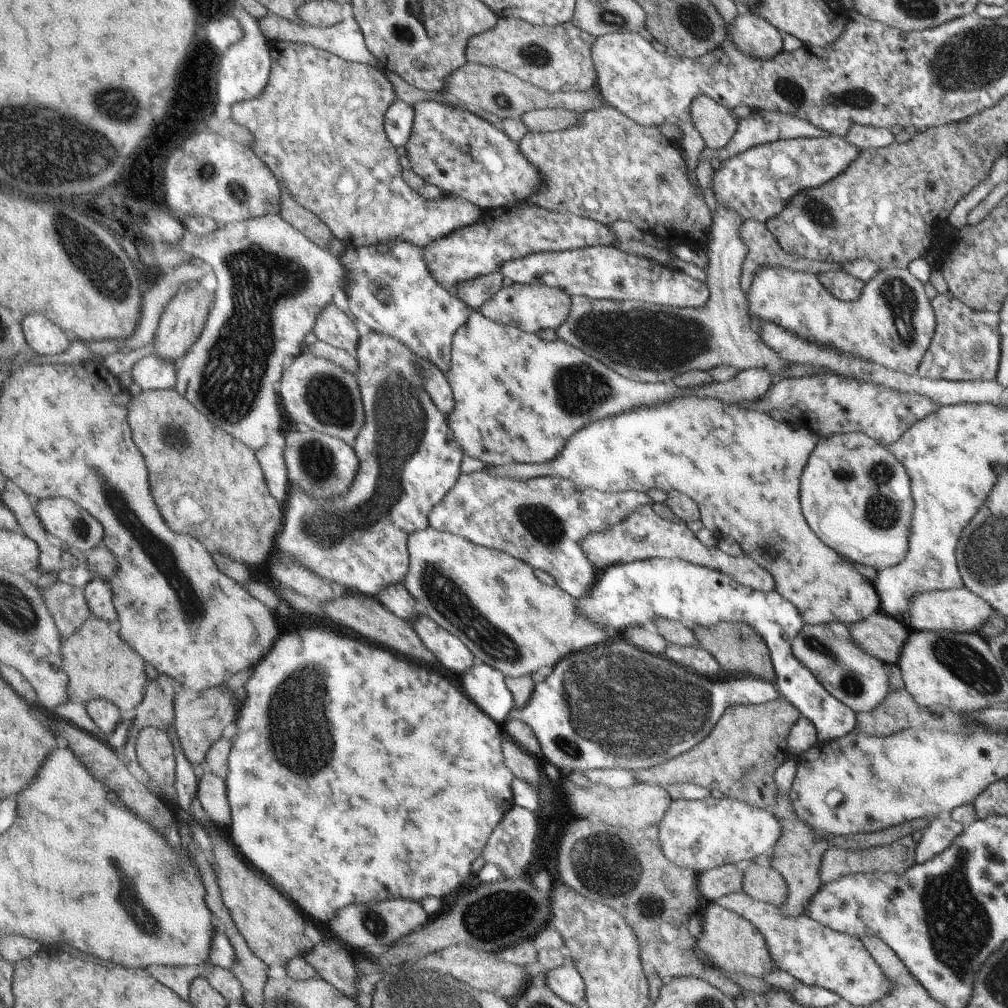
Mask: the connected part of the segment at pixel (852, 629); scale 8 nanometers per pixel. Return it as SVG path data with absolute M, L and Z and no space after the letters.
M874 612L867 619L848 625L848 631L855 645L885 666L897 664L908 638L908 628L885 612Z

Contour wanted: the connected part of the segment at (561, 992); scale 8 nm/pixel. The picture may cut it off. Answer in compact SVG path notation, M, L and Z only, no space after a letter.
M559 965L544 974L543 981L561 1000L577 1005L584 998L584 982L573 966Z

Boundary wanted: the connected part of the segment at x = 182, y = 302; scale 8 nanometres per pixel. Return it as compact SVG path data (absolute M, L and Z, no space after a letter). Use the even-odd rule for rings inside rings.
M199 279L190 280L186 285L185 289L180 289L166 304L155 330L155 355L175 361L176 364L185 353L188 353L188 350L204 331L205 322L209 318L209 312L211 312L214 301L209 294L209 290Z

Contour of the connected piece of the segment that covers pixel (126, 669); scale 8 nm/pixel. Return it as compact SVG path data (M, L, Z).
M91 616L62 643L64 669L69 675L68 693L74 703L87 704L93 699L107 699L116 704L124 717L132 715L143 702L146 692L145 659L115 630L109 621Z

